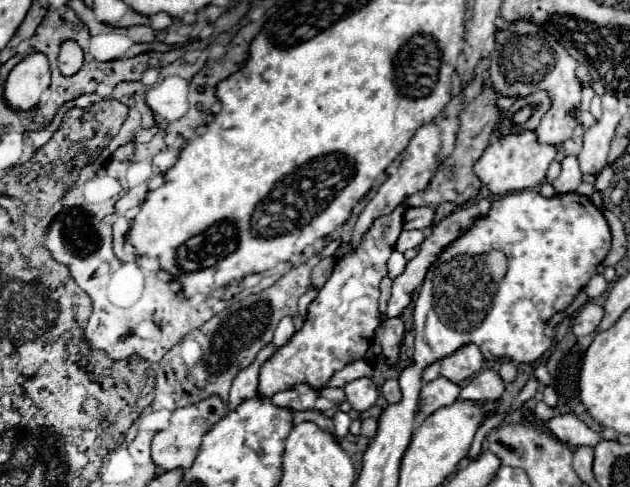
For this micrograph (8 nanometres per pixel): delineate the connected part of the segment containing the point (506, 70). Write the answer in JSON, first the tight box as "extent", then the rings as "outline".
{"extent":[485,19,583,145],"outline":[[[519,19],[515,23],[509,23],[507,29],[497,31],[493,51],[487,59],[489,61],[485,65],[489,69],[491,87],[495,87],[495,93],[499,97],[519,99],[535,91],[547,91],[551,95],[551,107],[535,129],[539,143],[555,145],[567,141],[573,135],[575,127],[579,125],[579,117],[575,117],[575,111],[581,103],[583,83],[575,75],[579,61],[567,55],[567,49],[559,45],[557,39],[551,39],[551,35],[547,35],[547,31],[543,31],[539,25]]]}

